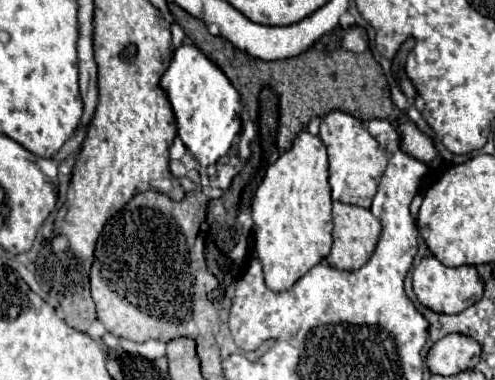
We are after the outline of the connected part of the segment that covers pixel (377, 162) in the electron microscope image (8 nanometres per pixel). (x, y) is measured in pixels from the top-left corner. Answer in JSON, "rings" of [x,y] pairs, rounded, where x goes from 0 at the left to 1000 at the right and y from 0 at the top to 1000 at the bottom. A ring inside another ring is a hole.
{"rings":[[[673,289],[653,311],[644,363],[657,374],[665,400],[665,484],[673,526],[745,547],[762,505],[766,468],[774,463],[774,447],[782,437],[782,400],[737,342],[729,316],[685,289]]]}

